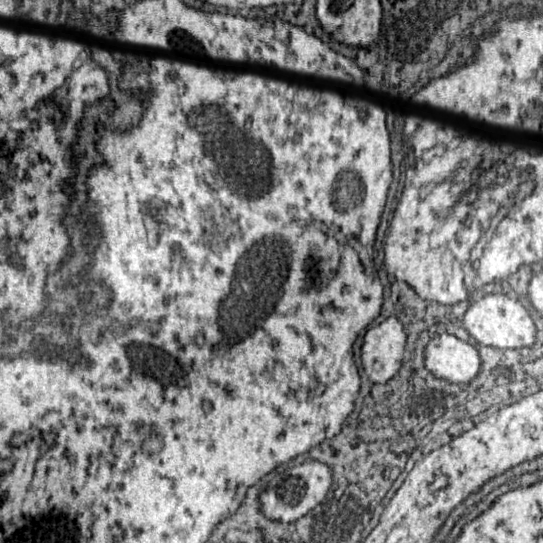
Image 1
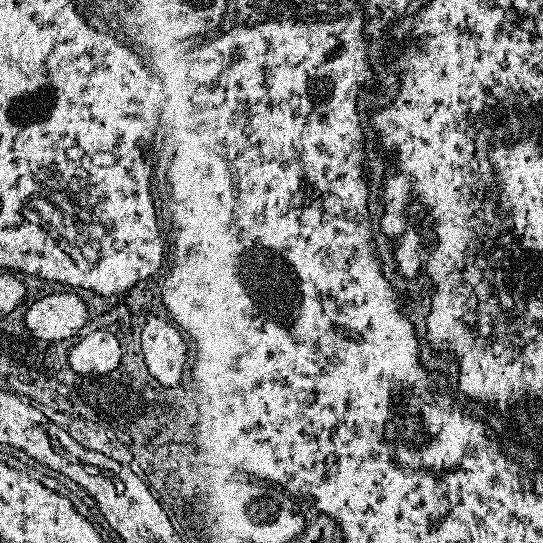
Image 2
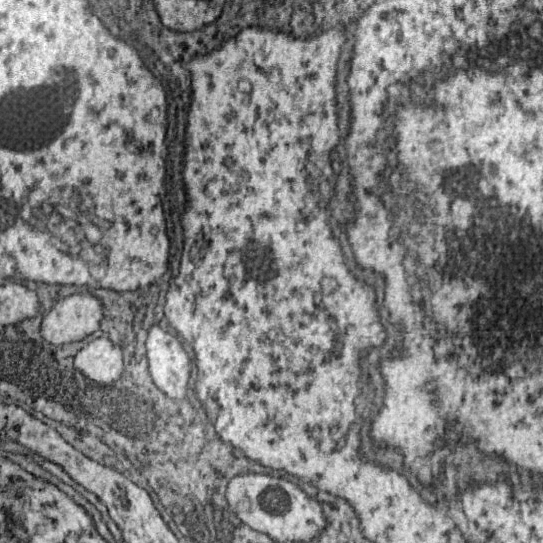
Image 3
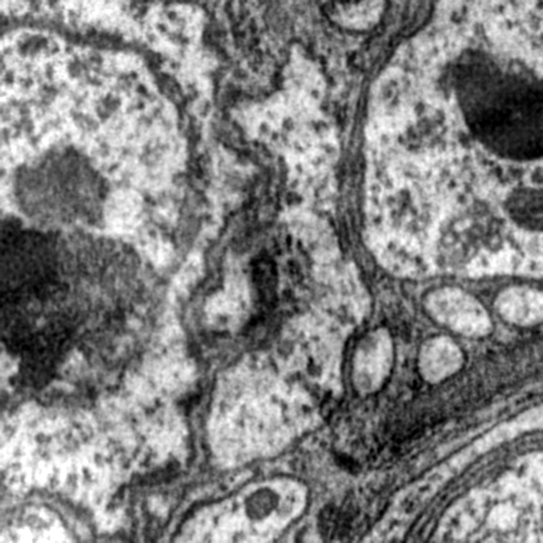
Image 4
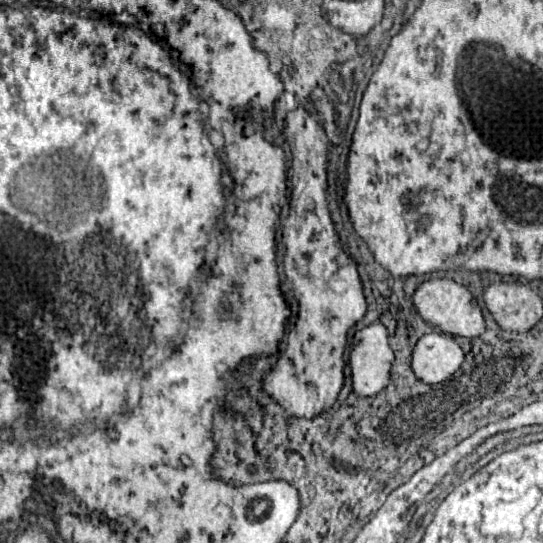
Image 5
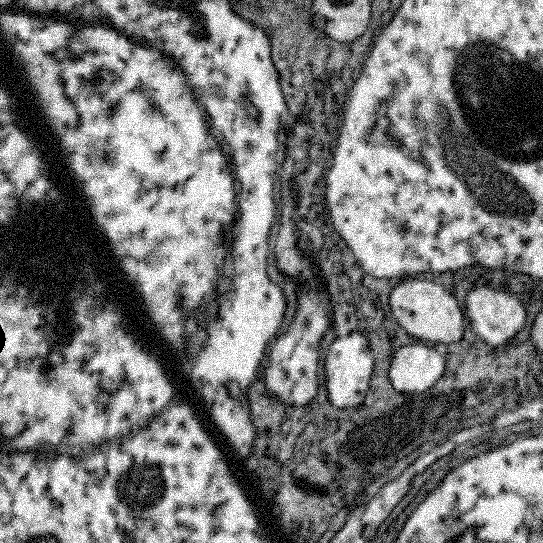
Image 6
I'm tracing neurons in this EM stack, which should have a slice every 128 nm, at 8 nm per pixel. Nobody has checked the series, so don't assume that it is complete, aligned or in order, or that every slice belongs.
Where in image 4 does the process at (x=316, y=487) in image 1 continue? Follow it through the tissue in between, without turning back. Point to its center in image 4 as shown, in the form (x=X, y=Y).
(x=255, y=517)

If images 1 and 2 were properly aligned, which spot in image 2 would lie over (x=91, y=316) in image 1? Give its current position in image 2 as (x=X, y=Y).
(x=455, y=338)

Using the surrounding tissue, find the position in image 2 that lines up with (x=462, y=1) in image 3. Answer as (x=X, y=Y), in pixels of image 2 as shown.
(x=464, y=11)

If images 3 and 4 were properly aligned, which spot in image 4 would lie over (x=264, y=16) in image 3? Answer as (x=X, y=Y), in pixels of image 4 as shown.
(x=278, y=16)

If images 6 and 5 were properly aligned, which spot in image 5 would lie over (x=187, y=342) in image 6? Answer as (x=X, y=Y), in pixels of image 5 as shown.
(x=215, y=326)

